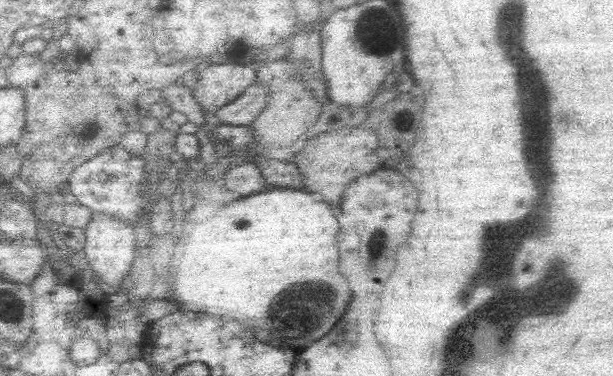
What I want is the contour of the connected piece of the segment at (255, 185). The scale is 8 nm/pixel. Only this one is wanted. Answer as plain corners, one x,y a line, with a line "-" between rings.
232,160
232,166
223,174
225,186
240,197
257,194
267,190
265,177
259,170
259,165
251,160

